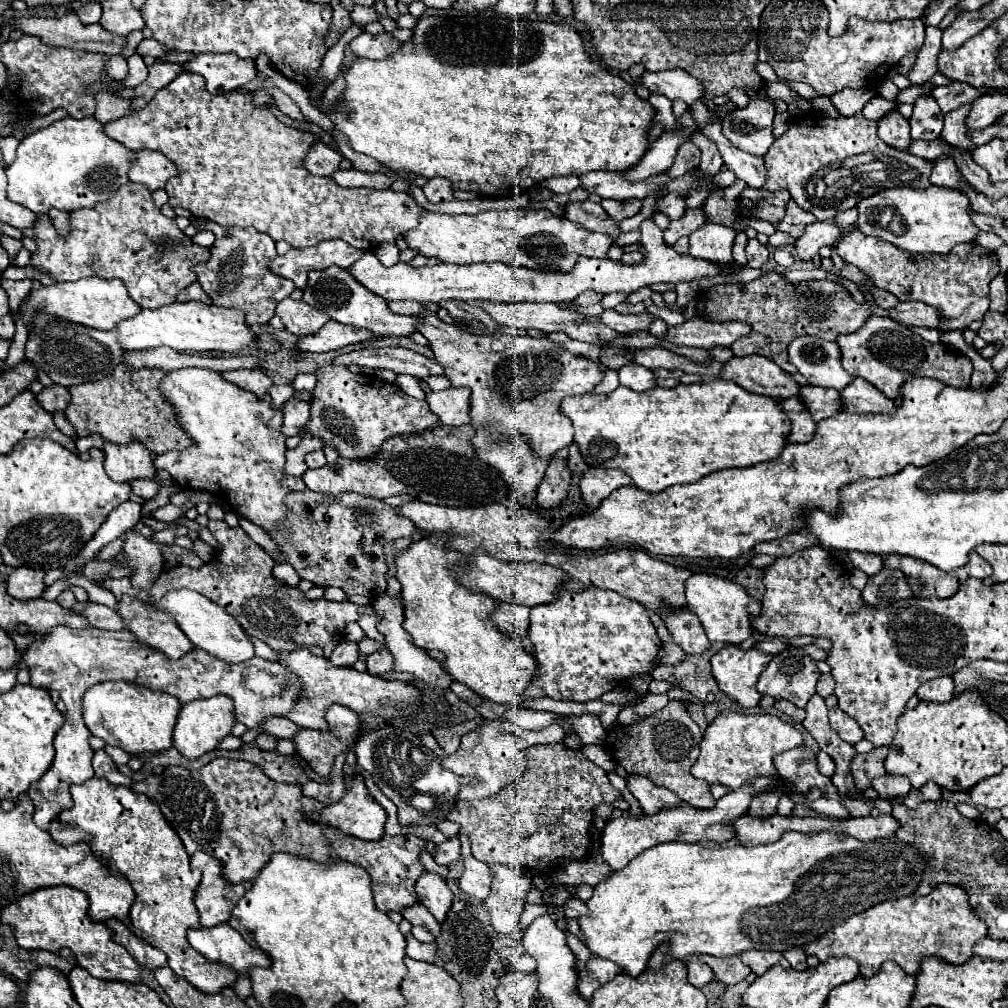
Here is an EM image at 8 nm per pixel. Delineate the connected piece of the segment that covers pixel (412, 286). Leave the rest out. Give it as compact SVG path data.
M647 218L641 222L641 240L645 252L645 260L635 266L627 266L613 260L597 260L597 258L579 258L577 266L569 272L543 272L543 270L519 270L505 264L471 264L471 266L457 266L439 262L437 266L423 266L413 268L405 262L399 262L391 268L385 268L373 252L367 252L357 260L353 266L349 266L349 274L361 282L369 292L391 300L415 300L419 304L429 302L441 302L441 300L461 300L463 302L569 302L577 298L585 290L597 290L603 294L611 292L637 292L643 286L655 284L655 282L691 282L701 276L717 276L717 274L731 274L737 270L737 266L729 266L729 270L713 270L709 262L693 260L689 256L679 256L673 248L663 244L663 230L657 228L657 224Z

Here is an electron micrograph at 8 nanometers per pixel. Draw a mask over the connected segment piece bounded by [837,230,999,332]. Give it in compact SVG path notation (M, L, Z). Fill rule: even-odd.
M859 230L845 236L837 254L855 264L863 274L869 276L873 286L887 290L899 298L899 302L925 302L939 310L941 332L963 330L973 320L983 320L989 308L989 282L999 274L999 264L993 250L979 244L961 244L953 248L953 254L911 254L899 250L891 242L877 236L865 236Z

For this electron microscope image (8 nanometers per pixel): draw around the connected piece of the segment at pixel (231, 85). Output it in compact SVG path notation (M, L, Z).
M199 54L187 62L187 70L201 74L211 94L241 88L257 74L255 60L243 60L235 54Z

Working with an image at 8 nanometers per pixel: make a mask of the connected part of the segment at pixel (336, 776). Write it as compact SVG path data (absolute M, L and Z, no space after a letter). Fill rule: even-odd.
M337 756L337 758L335 758L335 768L333 768L331 780L329 780L327 784L319 784L319 782L307 782L307 784L303 784L303 794L305 794L307 798L319 800L323 806L339 802L339 800L341 800L341 796L345 794L343 764L345 764L345 756Z

